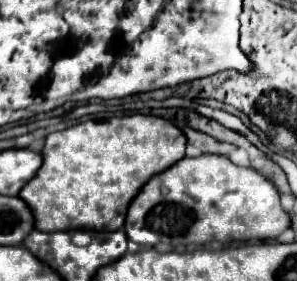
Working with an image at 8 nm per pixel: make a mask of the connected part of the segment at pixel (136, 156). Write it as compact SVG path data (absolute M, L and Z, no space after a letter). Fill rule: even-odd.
M125 115L107 121L85 121L51 133L43 149L43 165L21 199L35 211L35 229L112 232L123 227L129 203L157 173L185 157L187 137L169 119Z

